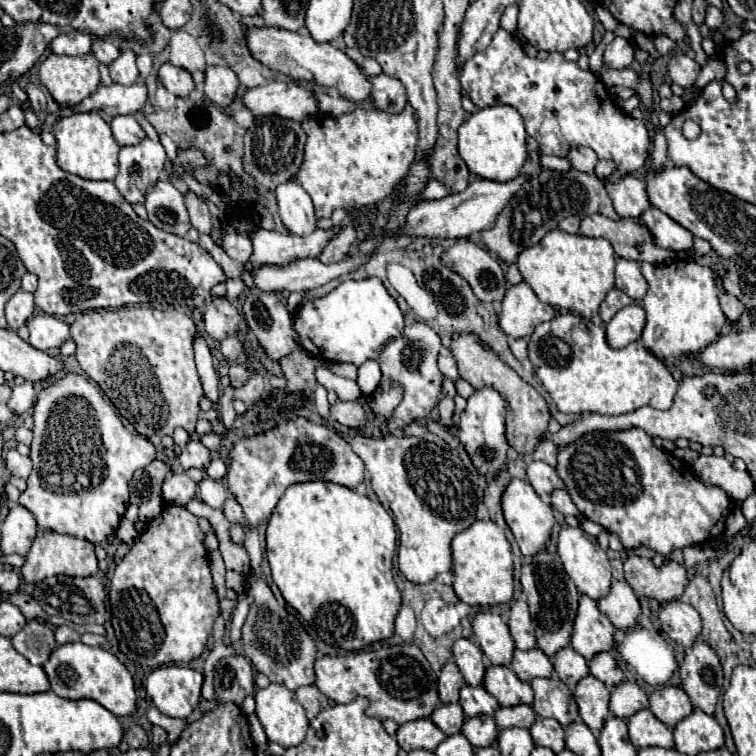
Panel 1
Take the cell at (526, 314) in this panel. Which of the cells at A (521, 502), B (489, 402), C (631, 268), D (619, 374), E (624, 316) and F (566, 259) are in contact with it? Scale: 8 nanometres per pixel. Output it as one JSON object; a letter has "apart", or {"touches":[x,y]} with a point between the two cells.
{"A":"apart","B":"apart","C":"apart","D":{"touches":[539,324]},"E":"apart","F":{"touches":[537,296]}}

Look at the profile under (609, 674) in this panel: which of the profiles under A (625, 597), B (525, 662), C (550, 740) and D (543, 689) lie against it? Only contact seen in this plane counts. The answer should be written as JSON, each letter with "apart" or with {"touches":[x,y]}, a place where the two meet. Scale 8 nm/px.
{"A":"apart","B":"apart","C":"apart","D":"apart"}

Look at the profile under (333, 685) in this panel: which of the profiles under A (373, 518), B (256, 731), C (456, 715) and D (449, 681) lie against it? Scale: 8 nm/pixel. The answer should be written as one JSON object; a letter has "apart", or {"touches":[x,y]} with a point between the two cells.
{"A":{"touches":[362,648]},"B":"apart","C":{"touches":[433,709]},"D":{"touches":[437,689]}}

